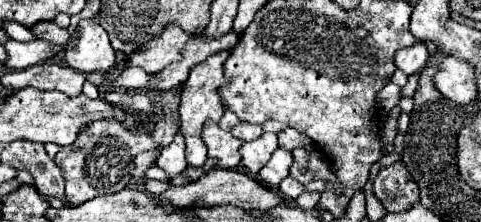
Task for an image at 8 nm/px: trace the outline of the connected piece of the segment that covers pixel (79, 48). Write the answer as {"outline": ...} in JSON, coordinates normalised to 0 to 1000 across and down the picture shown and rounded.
{"outline":[[[166,90],[162,144],[166,144],[162,198],[137,225],[137,288],[162,324],[229,324],[241,297],[241,243],[229,216],[220,135],[195,90]]]}

